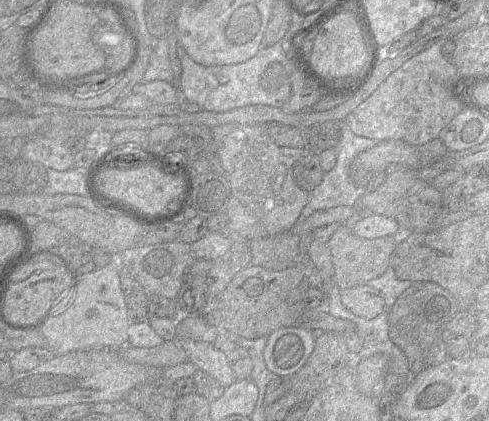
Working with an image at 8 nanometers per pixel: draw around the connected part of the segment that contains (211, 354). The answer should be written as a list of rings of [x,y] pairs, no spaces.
[[[193,339],[178,340],[187,354],[187,360],[198,370],[202,370],[216,379],[224,388],[235,380],[234,373],[228,364],[226,353],[217,349],[213,344]]]

